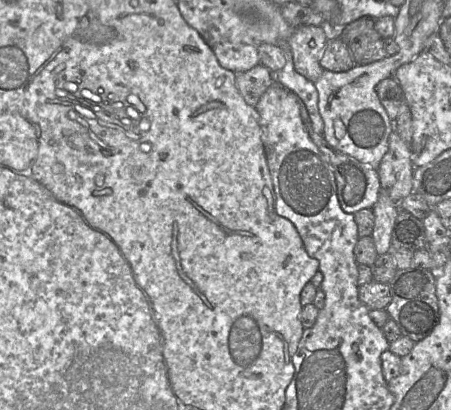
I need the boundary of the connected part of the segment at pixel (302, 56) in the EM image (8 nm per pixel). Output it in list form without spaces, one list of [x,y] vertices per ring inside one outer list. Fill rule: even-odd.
[[[326,25],[301,26],[295,28],[288,40],[295,70],[312,82],[316,82],[324,71],[319,60],[330,34],[331,29]]]

